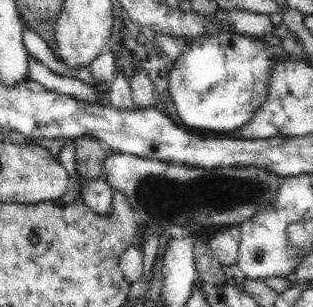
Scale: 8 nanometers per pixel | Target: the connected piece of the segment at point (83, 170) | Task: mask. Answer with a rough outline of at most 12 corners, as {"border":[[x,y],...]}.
{"border":[[95,137],[75,143],[77,174],[99,178],[109,149]]}

